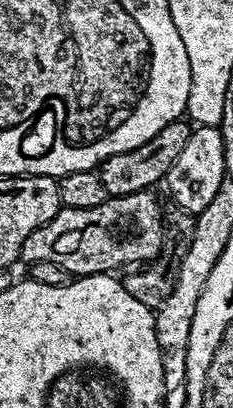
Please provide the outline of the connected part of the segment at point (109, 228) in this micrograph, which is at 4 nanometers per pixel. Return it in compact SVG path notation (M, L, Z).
M155 191L135 192L125 196L109 196L102 206L94 206L90 210L74 210L73 208L61 207L58 215L50 218L26 242L22 242L20 260L25 265L31 266L38 262L54 262L62 266L73 277L98 276L112 274L115 268L126 268L131 260L137 257L158 256L163 249L166 216L160 213L160 204L156 201Z

